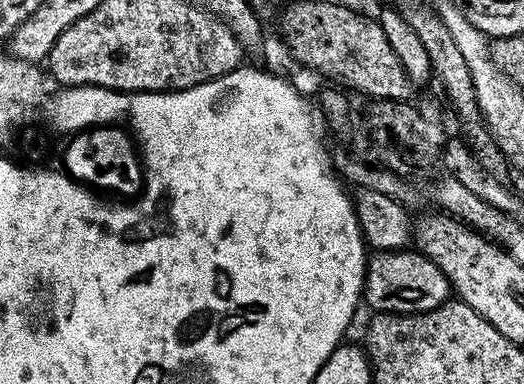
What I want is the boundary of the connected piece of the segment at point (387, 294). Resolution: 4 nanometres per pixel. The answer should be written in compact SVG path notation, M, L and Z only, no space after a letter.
M418 250L372 251L367 257L367 273L363 279L364 289L361 297L364 305L368 304L372 313L395 312L399 316L412 316L429 310L437 310L446 300L452 299L451 283L441 274L441 270L428 256Z

